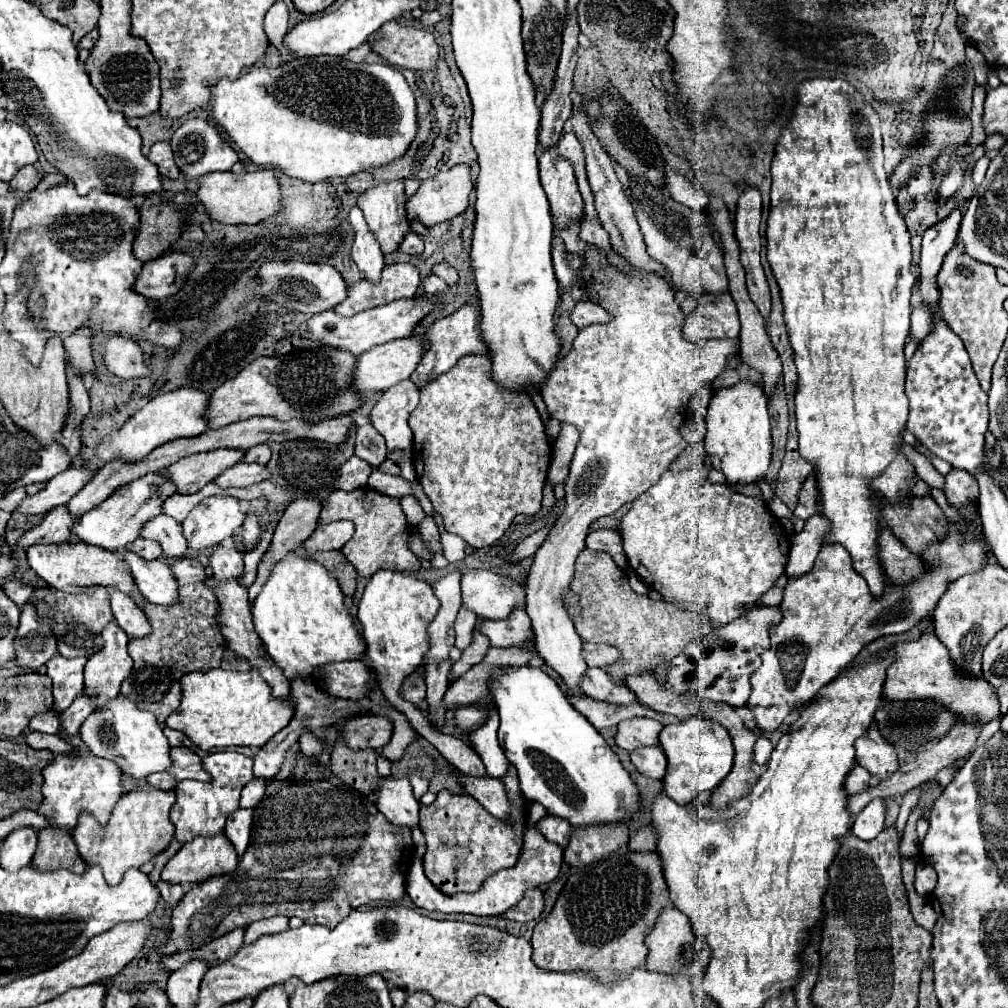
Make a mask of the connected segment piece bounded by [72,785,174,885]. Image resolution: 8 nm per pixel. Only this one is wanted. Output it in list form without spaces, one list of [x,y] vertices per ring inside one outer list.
[[[142,785],[140,789],[132,789],[118,799],[106,825],[100,825],[90,813],[80,813],[78,825],[72,829],[72,837],[86,863],[102,865],[108,885],[118,885],[126,869],[140,867],[168,847],[174,837],[174,825],[168,817],[172,805],[174,791],[160,791],[152,785]]]

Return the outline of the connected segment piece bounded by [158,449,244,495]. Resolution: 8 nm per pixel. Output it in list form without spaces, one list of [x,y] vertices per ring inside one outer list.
[[[218,449],[212,453],[196,453],[182,457],[180,461],[160,469],[158,473],[170,479],[180,495],[196,493],[206,483],[212,481],[212,477],[220,475],[224,469],[236,465],[244,451],[236,449]]]

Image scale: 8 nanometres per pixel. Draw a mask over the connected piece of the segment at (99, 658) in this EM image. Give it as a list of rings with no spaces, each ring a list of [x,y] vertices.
[[[110,621],[102,631],[104,645],[96,651],[84,669],[84,691],[96,695],[96,707],[104,705],[108,697],[120,693],[120,683],[132,671],[132,657],[126,651],[128,635],[116,621]]]

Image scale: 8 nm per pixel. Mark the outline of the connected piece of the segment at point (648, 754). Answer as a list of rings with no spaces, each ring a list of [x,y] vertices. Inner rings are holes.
[[[644,745],[640,749],[634,749],[630,753],[630,759],[636,769],[650,779],[662,779],[666,773],[666,755],[660,745]]]

